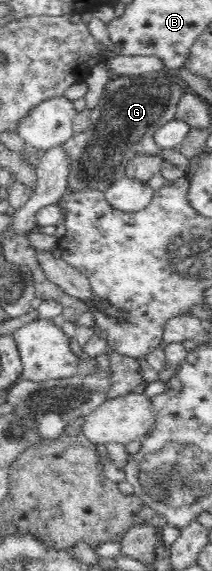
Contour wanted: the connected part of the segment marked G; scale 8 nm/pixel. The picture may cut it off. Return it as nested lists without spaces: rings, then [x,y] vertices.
[[[166,69],[160,72],[151,72],[142,76],[111,77],[105,84],[98,105],[91,111],[90,126],[82,132],[75,133],[61,144],[62,151],[66,153],[67,190],[82,190],[83,187],[90,189],[108,187],[112,181],[125,177],[124,166],[134,156],[142,154],[159,154],[153,136],[160,125],[174,119],[176,103],[182,94],[189,91],[189,86],[182,77],[164,76]]]

